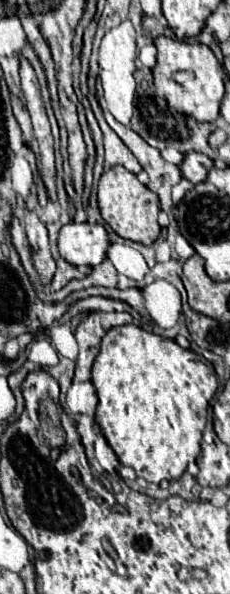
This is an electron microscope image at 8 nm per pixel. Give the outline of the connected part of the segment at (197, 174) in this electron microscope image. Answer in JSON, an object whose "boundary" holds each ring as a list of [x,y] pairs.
{"boundary":[[[193,151],[193,153],[185,155],[179,169],[181,169],[183,177],[195,185],[195,183],[203,183],[203,179],[207,179],[207,171],[213,169],[213,161],[207,155]]]}

